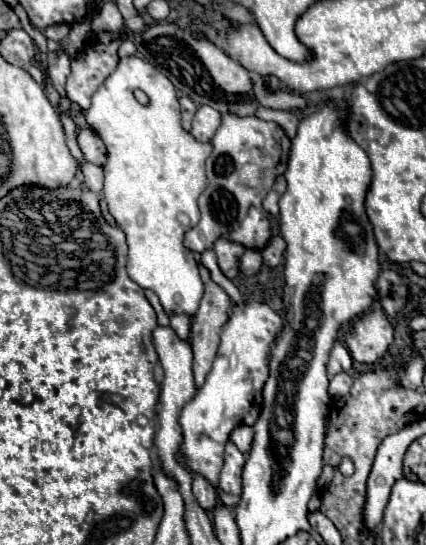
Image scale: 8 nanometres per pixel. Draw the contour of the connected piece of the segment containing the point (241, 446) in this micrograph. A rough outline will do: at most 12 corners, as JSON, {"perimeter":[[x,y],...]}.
{"perimeter":[[238,426],[230,440],[240,452],[250,452],[254,430]]}

